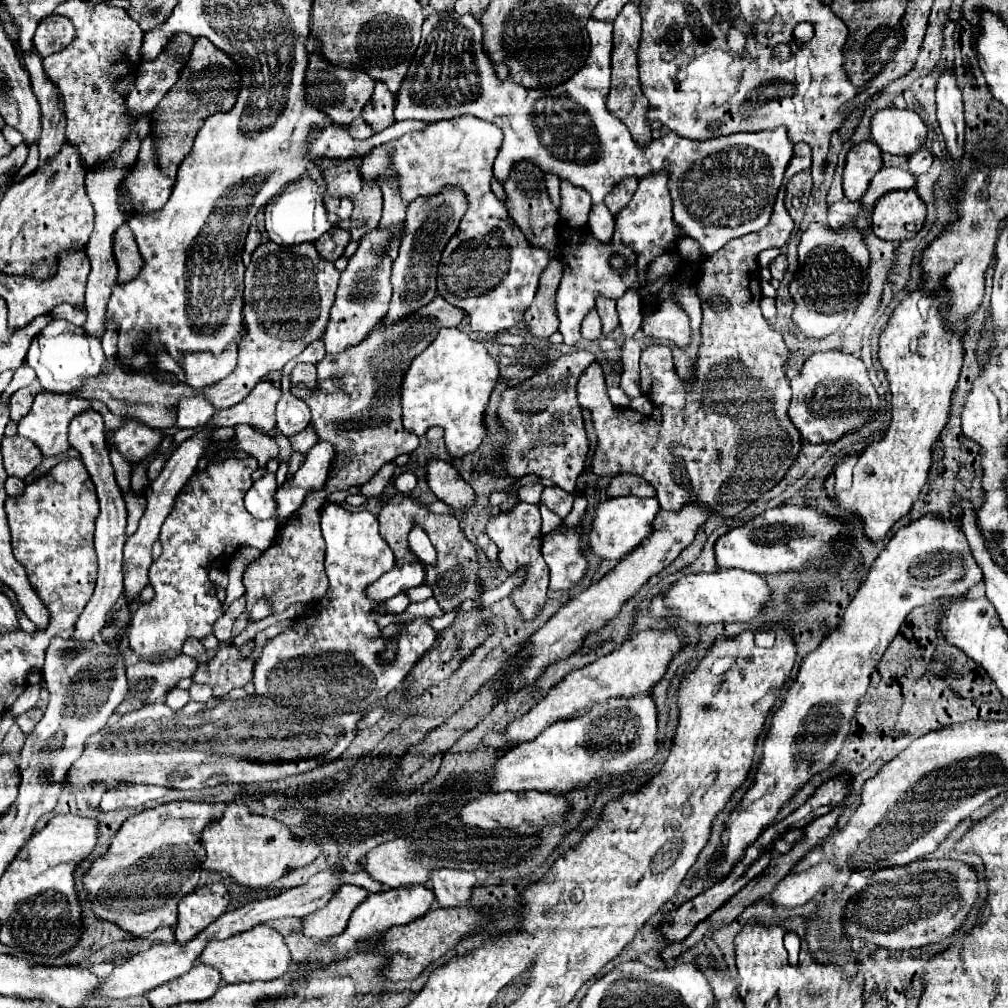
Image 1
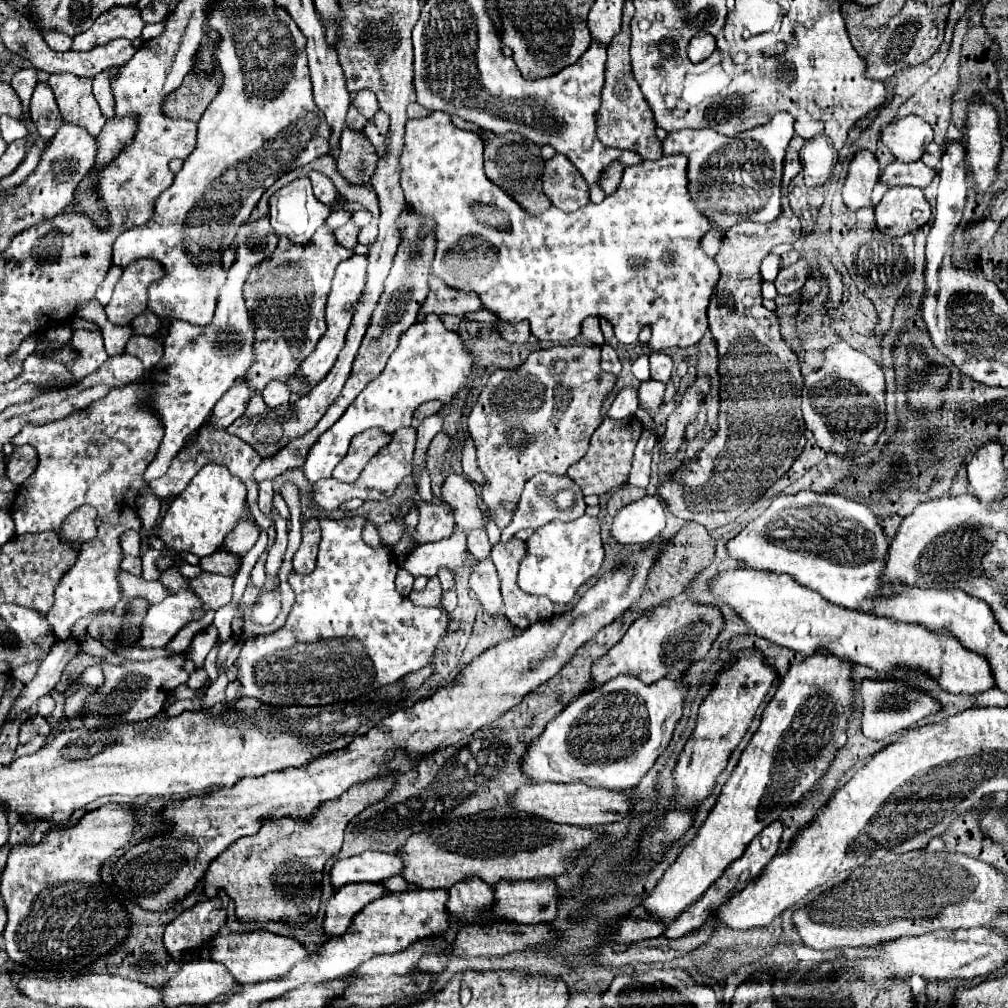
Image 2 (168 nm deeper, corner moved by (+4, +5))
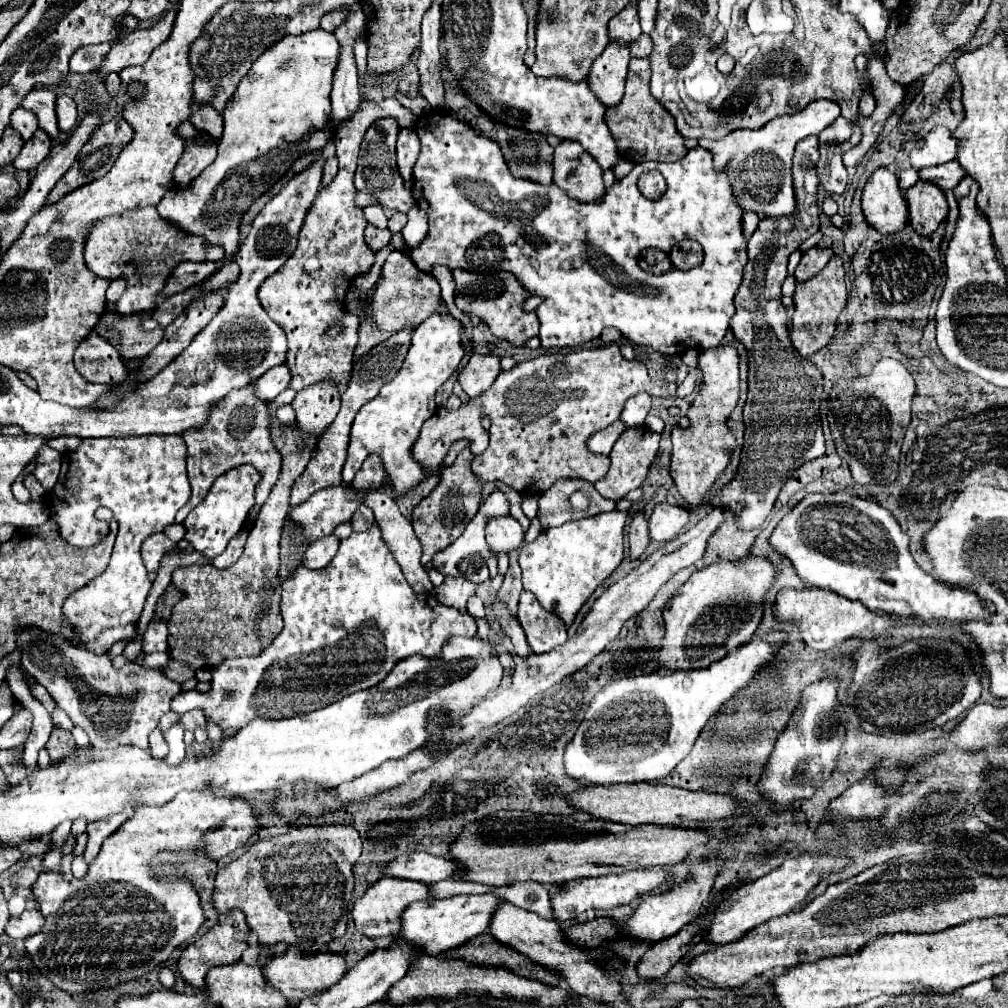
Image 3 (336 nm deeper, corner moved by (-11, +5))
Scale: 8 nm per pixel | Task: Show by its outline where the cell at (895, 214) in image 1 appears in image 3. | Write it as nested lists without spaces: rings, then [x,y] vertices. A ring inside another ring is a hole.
[[[916,182],[906,190],[908,202],[908,224],[920,236],[932,234],[948,214],[944,192],[932,182]]]

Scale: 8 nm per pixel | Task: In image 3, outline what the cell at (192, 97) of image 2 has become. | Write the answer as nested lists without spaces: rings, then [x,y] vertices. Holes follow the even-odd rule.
[[[198,106],[190,116],[190,122],[198,130],[210,132],[214,138],[220,138],[222,134],[222,114],[218,110],[212,110],[212,106]]]

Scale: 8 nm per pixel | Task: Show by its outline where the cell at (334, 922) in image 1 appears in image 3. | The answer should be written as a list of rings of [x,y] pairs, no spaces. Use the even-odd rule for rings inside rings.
[[[380,878],[374,882],[356,902],[352,908],[352,920],[354,926],[360,934],[368,938],[378,938],[378,936],[392,936],[400,930],[400,914],[402,910],[416,902],[416,900],[430,900],[428,888],[422,882],[412,882],[412,880],[402,880],[402,878]]]

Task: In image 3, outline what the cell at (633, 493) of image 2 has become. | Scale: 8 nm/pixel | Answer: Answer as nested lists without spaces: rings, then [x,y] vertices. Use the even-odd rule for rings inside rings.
[[[638,510],[630,522],[630,556],[632,558],[640,558],[650,540],[646,524],[648,524],[648,520],[644,516],[644,510]]]

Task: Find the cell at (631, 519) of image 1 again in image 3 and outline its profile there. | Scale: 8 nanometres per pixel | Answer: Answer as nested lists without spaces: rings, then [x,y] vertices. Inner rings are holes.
[[[658,502],[648,518],[650,540],[668,542],[682,532],[686,522],[688,522],[688,510],[668,502]]]

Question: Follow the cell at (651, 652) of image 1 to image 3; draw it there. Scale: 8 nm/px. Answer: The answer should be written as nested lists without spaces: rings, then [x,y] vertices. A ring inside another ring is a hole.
[[[744,558],[738,564],[718,562],[694,572],[664,606],[664,638],[658,650],[658,670],[700,670],[748,644],[762,620],[764,592],[776,568],[762,558]]]

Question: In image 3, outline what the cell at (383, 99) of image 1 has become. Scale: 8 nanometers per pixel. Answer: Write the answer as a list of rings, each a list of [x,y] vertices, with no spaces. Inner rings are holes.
[[[400,128],[398,132],[398,144],[396,144],[396,156],[398,156],[398,170],[402,178],[412,178],[412,166],[418,158],[420,152],[420,142],[414,130],[404,130]]]

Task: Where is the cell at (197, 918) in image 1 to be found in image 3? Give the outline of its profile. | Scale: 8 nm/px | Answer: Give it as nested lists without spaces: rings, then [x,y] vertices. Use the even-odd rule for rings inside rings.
[[[232,910],[230,914],[226,916],[220,916],[218,924],[212,926],[208,930],[208,934],[204,934],[202,938],[198,938],[196,942],[188,944],[184,950],[182,950],[182,956],[178,960],[178,972],[180,976],[192,984],[192,986],[198,986],[198,988],[204,988],[204,978],[206,978],[206,972],[214,966],[222,966],[222,964],[234,964],[240,960],[242,952],[248,948],[248,924],[246,924],[246,918],[240,910]]]

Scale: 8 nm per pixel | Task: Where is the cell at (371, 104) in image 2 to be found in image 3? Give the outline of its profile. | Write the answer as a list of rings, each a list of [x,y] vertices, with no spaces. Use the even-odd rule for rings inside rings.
[[[380,118],[376,120],[360,146],[360,158],[358,158],[358,170],[354,174],[354,186],[360,192],[372,194],[380,206],[394,208],[398,212],[408,212],[416,206],[414,198],[404,190],[404,180],[400,178],[398,166],[396,166],[396,136],[398,136],[398,122],[394,118]]]

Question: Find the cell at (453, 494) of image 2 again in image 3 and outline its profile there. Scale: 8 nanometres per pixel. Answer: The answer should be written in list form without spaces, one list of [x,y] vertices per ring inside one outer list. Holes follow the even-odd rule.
[[[504,516],[504,518],[488,518],[486,526],[486,542],[490,548],[498,552],[510,552],[516,546],[520,546],[524,540],[522,526],[514,516]]]

